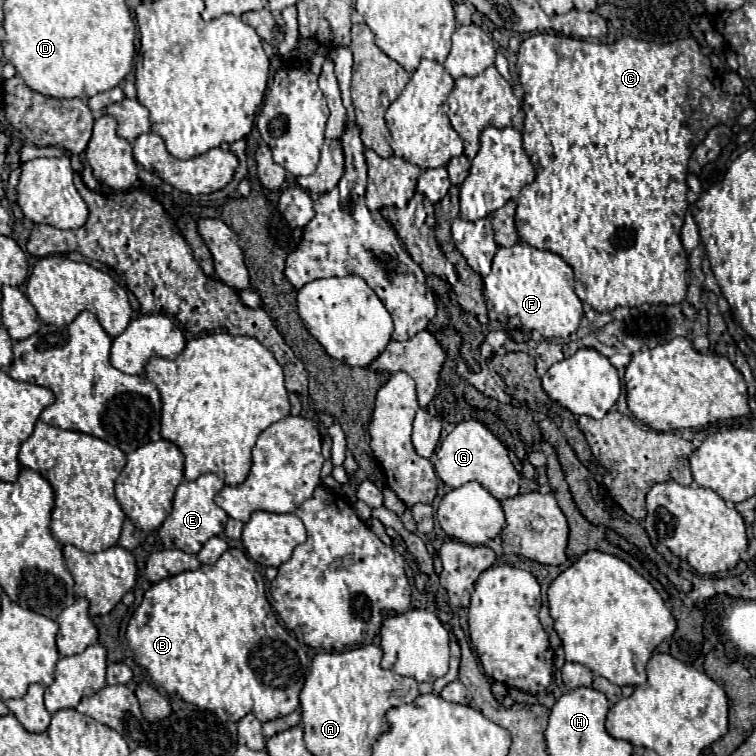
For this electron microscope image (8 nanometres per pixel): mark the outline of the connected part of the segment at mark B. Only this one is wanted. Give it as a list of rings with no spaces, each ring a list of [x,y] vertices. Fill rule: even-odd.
[[[229,548],[227,552],[221,554],[221,558],[215,564],[199,566],[197,570],[187,570],[187,572],[169,576],[169,578],[153,584],[145,592],[143,602],[139,604],[139,608],[135,610],[135,614],[129,620],[127,640],[129,640],[129,646],[131,646],[133,654],[135,654],[135,660],[149,672],[149,676],[151,676],[151,680],[153,680],[153,684],[157,688],[165,690],[169,696],[177,694],[179,698],[183,698],[189,704],[195,704],[201,710],[213,712],[223,722],[239,722],[249,712],[253,712],[259,722],[269,722],[269,720],[275,720],[279,716],[287,716],[287,714],[291,714],[291,712],[295,712],[299,708],[299,692],[303,688],[307,668],[309,668],[307,652],[305,652],[303,644],[285,626],[279,624],[279,620],[277,620],[277,616],[275,616],[271,604],[267,602],[267,596],[265,596],[265,580],[263,580],[263,576],[259,574],[255,562],[249,560],[249,556],[239,548]]]

